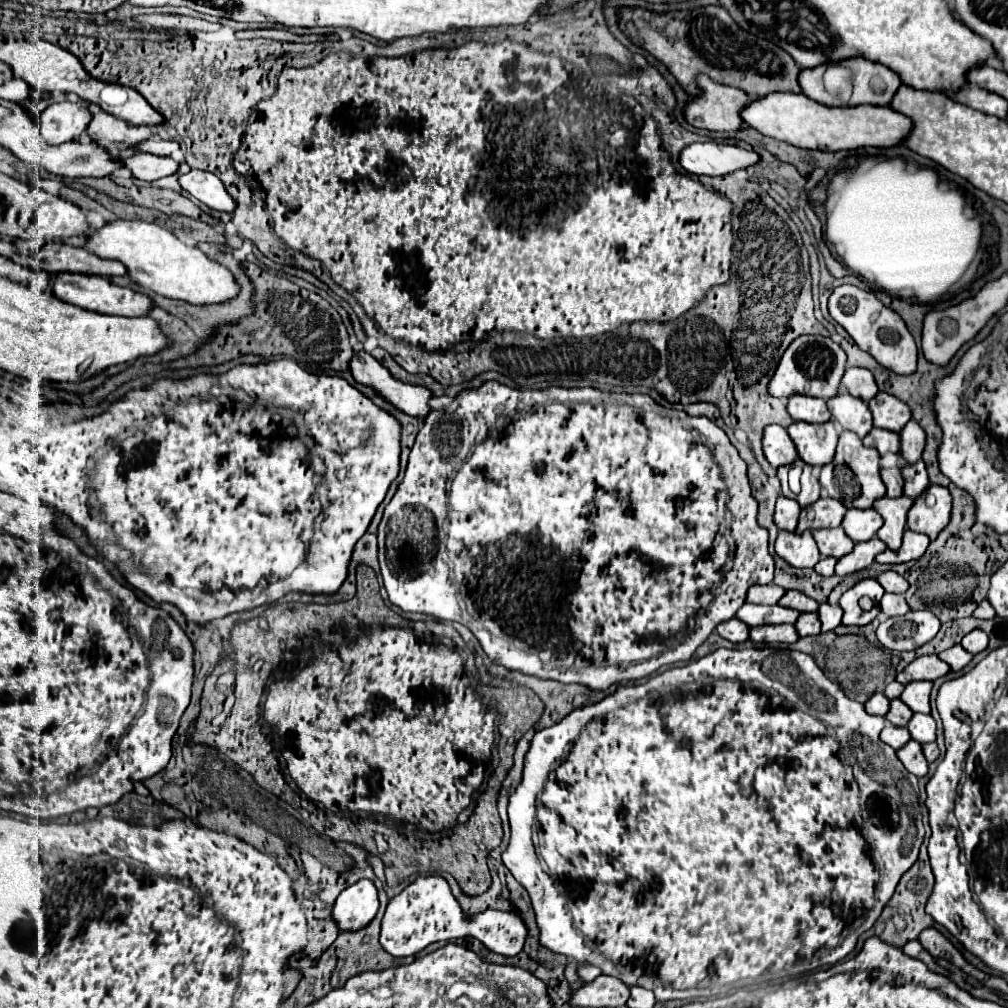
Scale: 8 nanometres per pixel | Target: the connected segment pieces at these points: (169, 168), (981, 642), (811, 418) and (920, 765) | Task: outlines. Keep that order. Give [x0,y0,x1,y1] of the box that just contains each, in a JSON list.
[[122,154,178,180],[960,630,988,654],[786,394,830,422],[898,740,928,776]]

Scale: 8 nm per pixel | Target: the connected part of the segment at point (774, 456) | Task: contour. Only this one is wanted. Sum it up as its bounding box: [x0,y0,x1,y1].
[762,424,798,468]

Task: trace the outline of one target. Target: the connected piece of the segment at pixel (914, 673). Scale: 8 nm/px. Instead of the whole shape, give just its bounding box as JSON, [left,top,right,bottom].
[896,656,950,684]

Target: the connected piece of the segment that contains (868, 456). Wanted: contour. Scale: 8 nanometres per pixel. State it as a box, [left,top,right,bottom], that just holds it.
[820,430,886,508]

